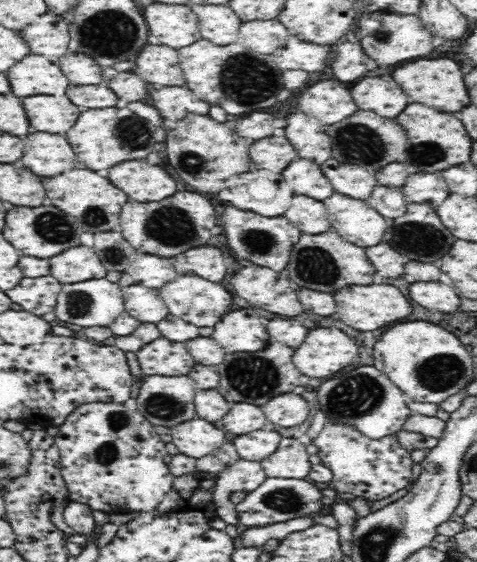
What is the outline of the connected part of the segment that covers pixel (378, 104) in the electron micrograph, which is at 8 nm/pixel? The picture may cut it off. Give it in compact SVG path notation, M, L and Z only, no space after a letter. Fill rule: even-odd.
M367 76L361 78L353 88L353 100L361 110L376 112L385 118L395 118L409 104L403 90L389 76Z

